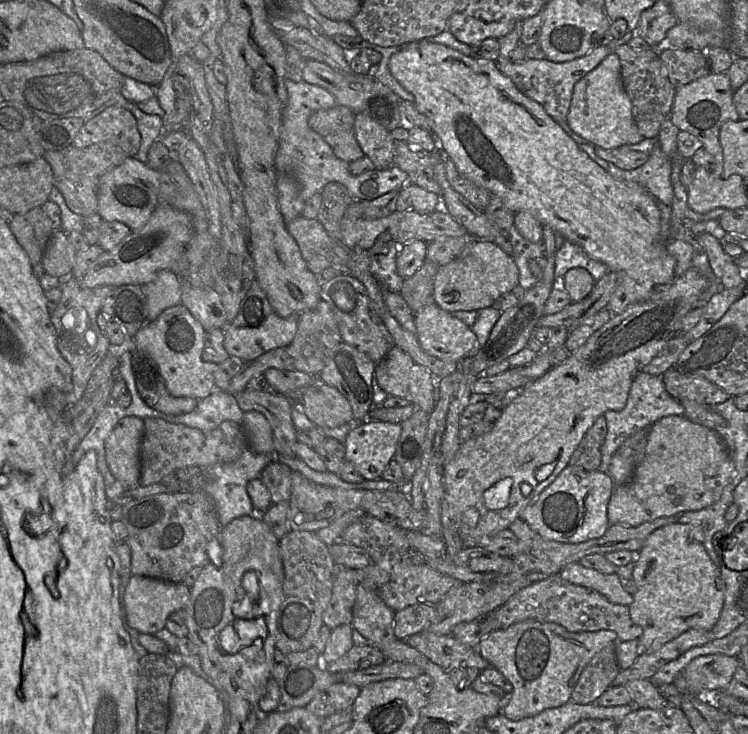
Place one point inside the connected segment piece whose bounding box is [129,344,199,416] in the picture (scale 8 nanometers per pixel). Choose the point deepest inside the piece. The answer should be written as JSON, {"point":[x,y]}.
{"point":[150,384]}

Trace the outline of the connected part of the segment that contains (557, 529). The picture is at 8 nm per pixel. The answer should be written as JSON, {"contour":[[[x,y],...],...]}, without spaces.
{"contour":[[[567,465],[555,480],[520,512],[519,518],[546,540],[580,543],[599,538],[610,526],[607,507],[613,490],[614,482],[608,473]]]}

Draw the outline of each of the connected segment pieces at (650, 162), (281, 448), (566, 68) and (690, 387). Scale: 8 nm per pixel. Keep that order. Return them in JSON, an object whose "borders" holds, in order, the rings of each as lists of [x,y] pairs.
{"borders":[[[[658,144],[649,153],[645,164],[624,170],[609,163],[609,173],[618,180],[636,182],[663,204],[671,207],[674,189],[671,182],[672,160]]],[[[245,389],[237,401],[243,412],[258,411],[267,418],[273,431],[275,455],[296,456],[294,445],[298,440],[291,417],[293,402],[285,394]]],[[[596,46],[589,53],[567,62],[526,59],[521,62],[498,63],[497,67],[526,97],[539,103],[556,122],[566,121],[574,85],[596,68],[611,52],[608,47]]],[[[671,368],[662,375],[667,393],[677,401],[688,399],[715,406],[731,398],[723,389],[702,377],[688,377]]]]}

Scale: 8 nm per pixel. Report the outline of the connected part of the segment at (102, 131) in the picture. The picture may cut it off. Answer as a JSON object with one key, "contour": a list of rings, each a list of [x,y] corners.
{"contour":[[[111,106],[84,122],[72,146],[84,148],[104,141],[112,142],[128,157],[134,157],[141,143],[135,116],[124,107]]]}

